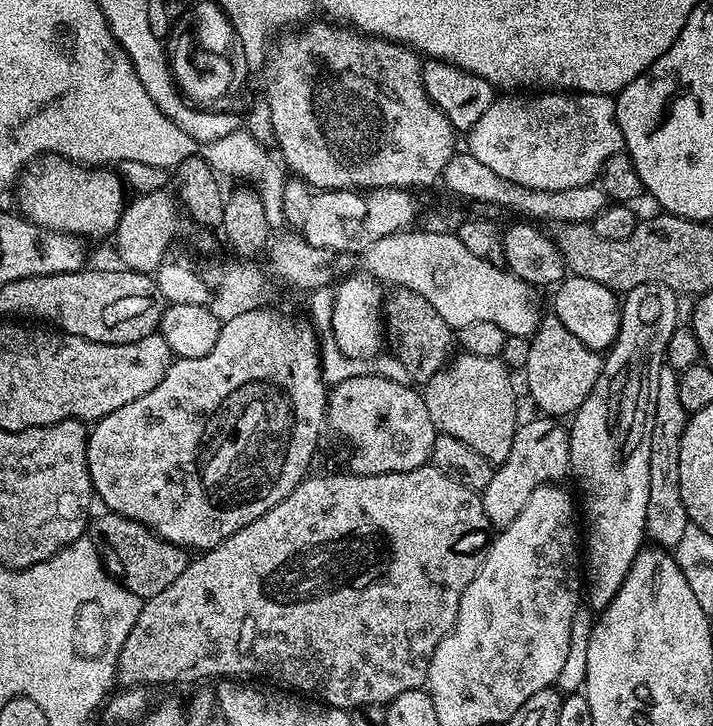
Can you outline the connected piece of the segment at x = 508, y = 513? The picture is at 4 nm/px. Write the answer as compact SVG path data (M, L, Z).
M537 415L537 420L528 420L519 425L510 446L510 458L493 471L490 482L484 487L480 502L489 525L499 530L514 522L514 518L530 502L530 494L546 483L560 482L570 472L572 445L568 441L568 428L559 419Z

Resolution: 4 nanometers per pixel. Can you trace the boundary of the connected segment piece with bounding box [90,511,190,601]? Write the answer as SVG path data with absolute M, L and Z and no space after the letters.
M105 511L103 515L91 521L90 539L96 543L100 559L104 561L109 573L119 578L124 588L140 597L141 601L154 598L166 590L166 586L170 586L170 582L174 582L174 578L186 570L190 563L189 549L171 544L144 524L127 520L114 512Z

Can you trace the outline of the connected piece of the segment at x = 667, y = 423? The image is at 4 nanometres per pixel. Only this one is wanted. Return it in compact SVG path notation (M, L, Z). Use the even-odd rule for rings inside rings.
M664 366L654 377L654 399L652 402L652 437L650 438L650 494L646 506L646 526L644 531L647 539L653 545L665 550L675 549L678 542L682 542L682 533L690 522L686 514L686 506L682 502L680 483L678 482L678 450L682 446L682 434L688 425L690 413L684 409L678 399L678 376L671 368Z

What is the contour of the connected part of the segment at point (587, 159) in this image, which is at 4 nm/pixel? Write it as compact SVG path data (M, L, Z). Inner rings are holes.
M564 90L497 95L490 110L486 110L486 114L482 114L478 122L467 129L466 136L466 152L494 170L499 178L539 191L560 191L591 185L599 177L606 158L621 151L624 146L622 130L616 117L616 101L612 96Z

